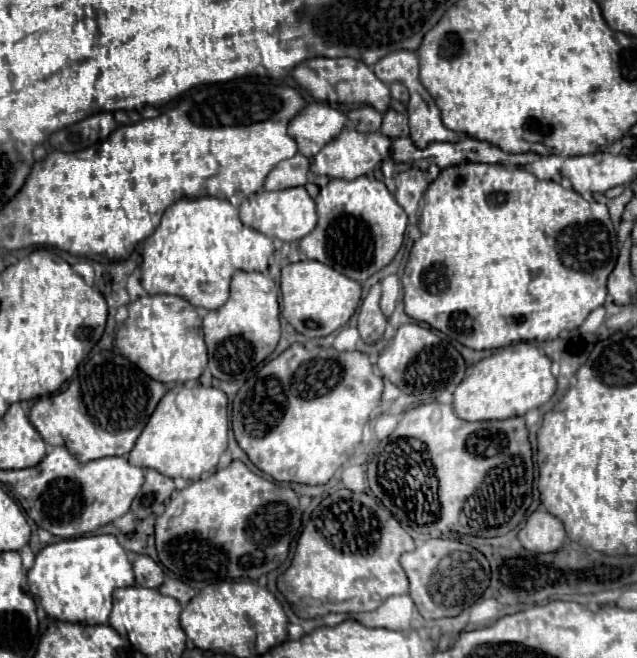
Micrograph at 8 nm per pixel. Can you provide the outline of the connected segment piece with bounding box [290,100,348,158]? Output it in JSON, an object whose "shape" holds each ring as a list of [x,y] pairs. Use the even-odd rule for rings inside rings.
{"shape":[[[308,102],[306,110],[290,122],[290,136],[298,142],[298,154],[312,158],[324,144],[340,134],[346,124],[346,116],[324,102]]]}

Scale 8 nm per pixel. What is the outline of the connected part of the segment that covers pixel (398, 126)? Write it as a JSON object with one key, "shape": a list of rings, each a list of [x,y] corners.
{"shape":[[[388,110],[382,118],[382,126],[380,132],[386,134],[388,138],[400,138],[400,136],[408,136],[408,118],[396,110]]]}

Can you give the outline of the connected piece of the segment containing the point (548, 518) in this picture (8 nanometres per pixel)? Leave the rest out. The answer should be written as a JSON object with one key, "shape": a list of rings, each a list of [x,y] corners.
{"shape":[[[540,508],[528,516],[518,538],[526,550],[556,552],[566,540],[566,530],[560,518]]]}

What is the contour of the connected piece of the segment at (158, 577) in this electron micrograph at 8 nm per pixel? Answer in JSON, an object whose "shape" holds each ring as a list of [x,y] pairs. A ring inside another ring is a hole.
{"shape":[[[138,556],[134,562],[136,584],[144,588],[158,588],[164,582],[162,568],[150,556]]]}

